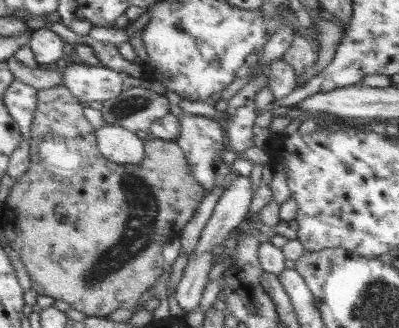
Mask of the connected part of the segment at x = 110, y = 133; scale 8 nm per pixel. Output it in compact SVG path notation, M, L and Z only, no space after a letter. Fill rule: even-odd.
M105 124L103 128L97 130L97 140L99 148L105 154L105 158L119 162L119 164L141 164L145 158L145 142L139 138L135 132L115 126L115 124Z

